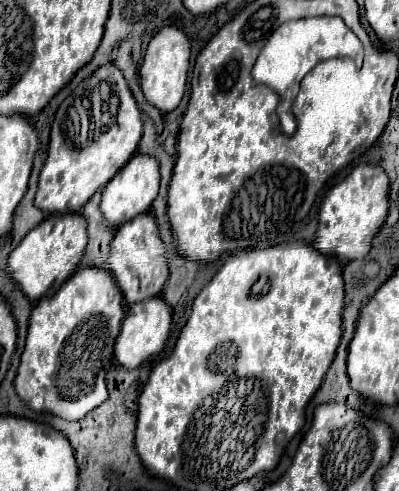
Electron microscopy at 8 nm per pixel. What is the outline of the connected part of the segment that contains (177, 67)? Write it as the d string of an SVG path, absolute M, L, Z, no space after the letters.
M164 26L148 44L144 62L140 68L140 86L146 100L162 112L172 112L186 90L186 76L190 64L190 40L174 26Z

